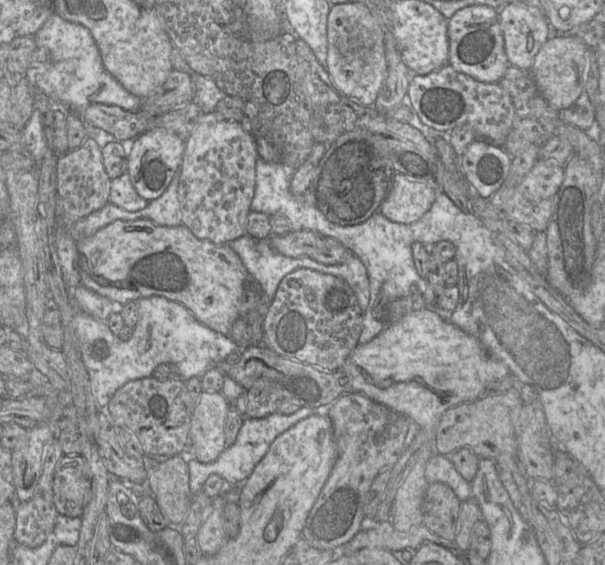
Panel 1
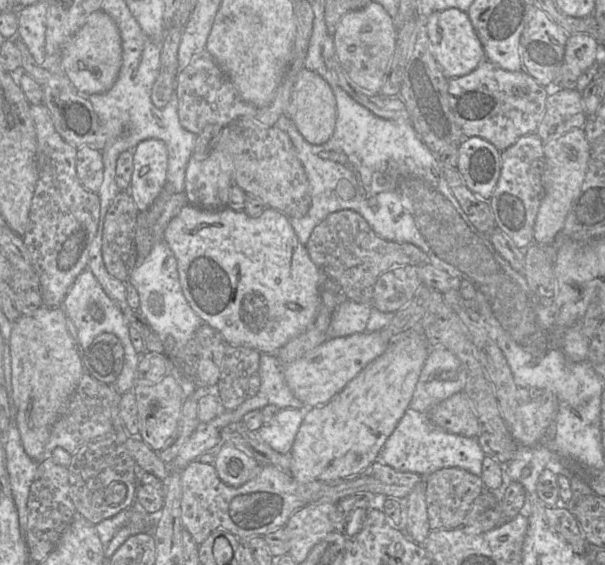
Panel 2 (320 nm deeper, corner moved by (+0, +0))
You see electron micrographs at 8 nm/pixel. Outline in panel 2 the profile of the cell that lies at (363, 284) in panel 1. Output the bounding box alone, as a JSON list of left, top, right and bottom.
[327,298,371,339]

